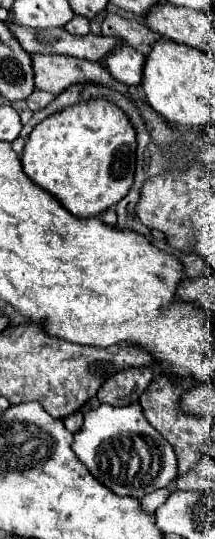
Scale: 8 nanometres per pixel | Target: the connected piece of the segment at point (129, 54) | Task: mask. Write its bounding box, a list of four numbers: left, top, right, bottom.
[105,44,145,86]

